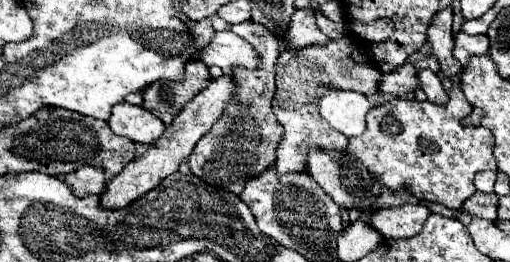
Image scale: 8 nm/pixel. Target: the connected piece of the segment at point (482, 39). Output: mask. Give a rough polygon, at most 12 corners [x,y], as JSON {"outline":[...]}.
{"outline":[[454,35],[454,59],[466,67],[488,53],[486,35]]}

